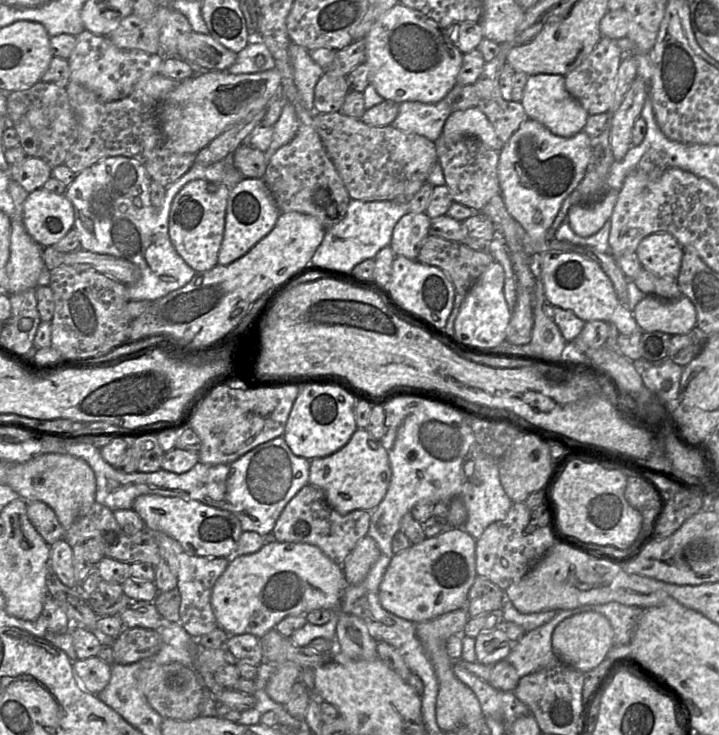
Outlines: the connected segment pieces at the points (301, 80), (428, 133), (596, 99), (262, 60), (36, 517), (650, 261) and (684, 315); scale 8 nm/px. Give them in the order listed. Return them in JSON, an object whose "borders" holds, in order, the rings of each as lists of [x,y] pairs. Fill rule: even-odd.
{"borders":[[[[292,42],[288,47],[288,55],[303,104],[309,112],[314,112],[315,86],[323,76],[324,69],[311,59],[309,50]]],[[[456,83],[446,96],[436,103],[406,101],[399,104],[398,114],[391,125],[406,133],[415,133],[435,142],[442,134],[452,104],[463,85]]],[[[602,37],[594,50],[574,70],[565,75],[565,87],[589,115],[607,113],[614,101],[617,73],[622,62],[618,39]]],[[[260,37],[258,42],[249,42],[237,54],[237,59],[227,71],[234,75],[264,72],[275,68],[275,60]]],[[[42,501],[27,502],[27,516],[48,545],[64,538],[65,528],[59,523],[54,511]]],[[[660,232],[644,238],[635,253],[645,269],[659,277],[677,280],[683,252],[677,239],[669,233]]],[[[645,295],[632,314],[644,332],[661,331],[672,336],[689,333],[697,323],[696,309],[684,295],[677,299]]]]}

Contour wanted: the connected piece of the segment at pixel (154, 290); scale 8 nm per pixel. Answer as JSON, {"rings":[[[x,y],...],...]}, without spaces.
{"rings":[[[125,156],[107,157],[76,174],[64,195],[71,201],[75,212],[74,228],[80,237],[80,248],[97,253],[125,259],[136,265],[141,277],[137,283],[128,287],[129,300],[155,301],[188,284],[196,272],[186,264],[173,247],[168,234],[169,213],[176,194],[190,181],[203,179],[212,184],[224,184],[229,188],[236,185],[243,175],[226,157],[209,166],[193,166],[172,185],[166,188],[162,206],[155,208],[150,200],[150,182],[146,168],[134,158]]]}

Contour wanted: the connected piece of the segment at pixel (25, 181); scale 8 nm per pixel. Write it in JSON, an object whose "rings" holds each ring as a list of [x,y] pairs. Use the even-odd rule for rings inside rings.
{"rings":[[[28,156],[22,162],[10,166],[9,175],[31,193],[43,187],[52,176],[52,169],[42,159]]]}

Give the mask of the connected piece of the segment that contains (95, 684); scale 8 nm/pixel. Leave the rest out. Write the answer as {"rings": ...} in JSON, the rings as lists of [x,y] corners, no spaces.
{"rings":[[[97,656],[74,661],[73,670],[83,688],[94,695],[101,692],[111,678],[111,665]]]}

